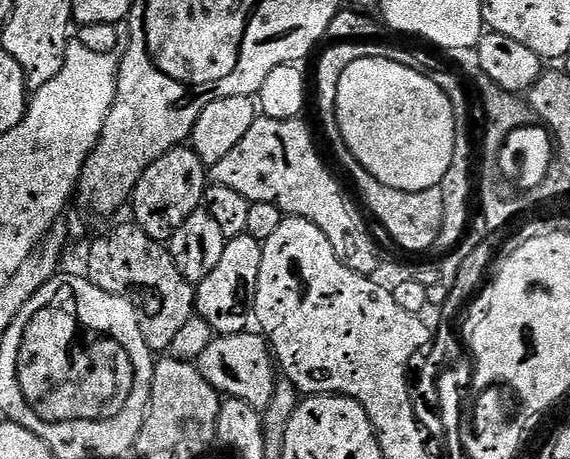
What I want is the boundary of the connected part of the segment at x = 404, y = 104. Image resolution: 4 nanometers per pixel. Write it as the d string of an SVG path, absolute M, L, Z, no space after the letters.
M363 59L352 62L344 70L338 85L337 121L338 129L342 133L342 141L345 143L347 149L350 150L353 157L357 159L359 165L363 165L363 169L367 169L367 173L371 173L371 177L383 181L383 185L391 185L391 189L422 191L423 189L431 189L438 186L443 181L443 177L453 160L453 154L455 153L455 133L457 132L455 129L453 102L450 101L443 89L439 89L439 85L435 85L435 81L429 79L428 74L416 72L415 69L408 68L407 65L397 64L393 60Z

